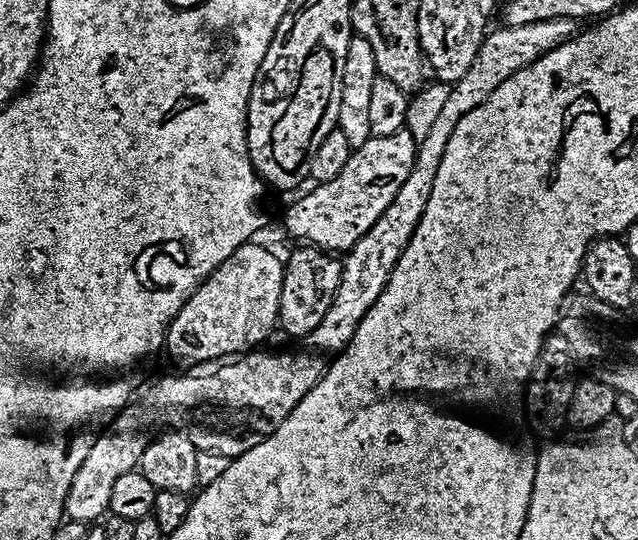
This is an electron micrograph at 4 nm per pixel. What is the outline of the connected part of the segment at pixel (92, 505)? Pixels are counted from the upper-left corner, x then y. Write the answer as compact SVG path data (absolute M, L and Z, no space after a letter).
M556 18L535 24L502 25L501 30L490 29L481 41L479 52L475 52L475 60L471 60L471 68L463 72L458 82L452 83L451 96L447 96L435 124L427 128L427 136L419 139L413 167L411 172L407 172L407 180L403 180L399 192L395 192L395 200L387 204L383 216L367 228L365 235L352 248L344 251L339 288L323 320L319 320L317 327L305 335L305 350L264 354L264 349L257 348L218 365L221 367L214 374L185 372L189 374L173 374L170 378L159 379L142 400L138 414L132 414L129 408L122 409L108 423L109 430L102 429L102 434L94 437L87 460L79 464L79 472L75 472L75 480L71 480L64 517L70 522L86 524L106 517L115 480L138 469L143 452L151 441L150 435L141 431L144 422L158 422L165 426L161 428L184 434L198 452L230 460L246 454L252 446L275 432L293 411L295 404L299 404L299 400L303 400L303 396L307 396L310 388L321 379L327 369L327 360L340 354L351 336L355 336L355 328L359 328L371 304L379 300L399 256L407 248L427 208L427 200L431 200L431 188L435 188L435 176L439 172L443 152L447 152L447 140L451 140L455 132L455 124L467 116L471 108L479 108L479 104L483 104L487 96L495 92L503 80L507 80L507 76L515 76L519 68L527 68L527 64L539 60L539 56L573 37L573 26L574 19Z

